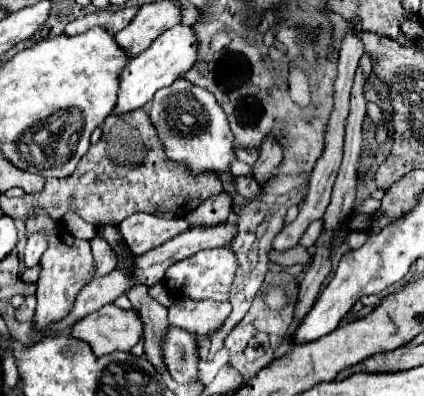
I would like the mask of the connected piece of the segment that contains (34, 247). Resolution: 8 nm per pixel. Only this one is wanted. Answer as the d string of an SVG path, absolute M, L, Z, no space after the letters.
M42 230L28 236L28 244L26 244L26 250L24 250L26 268L32 268L40 262L40 256L44 254L46 246L48 246L48 238L46 238L46 234L42 234Z

